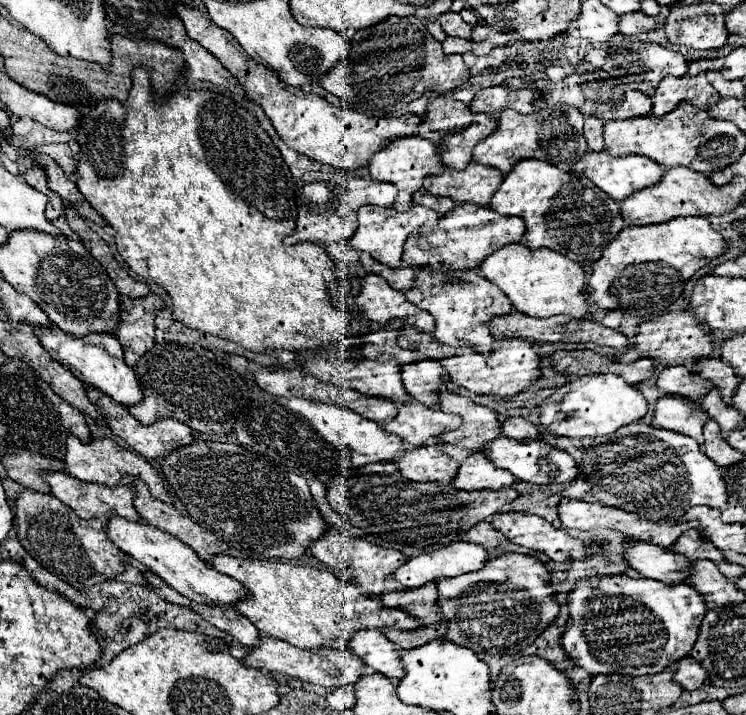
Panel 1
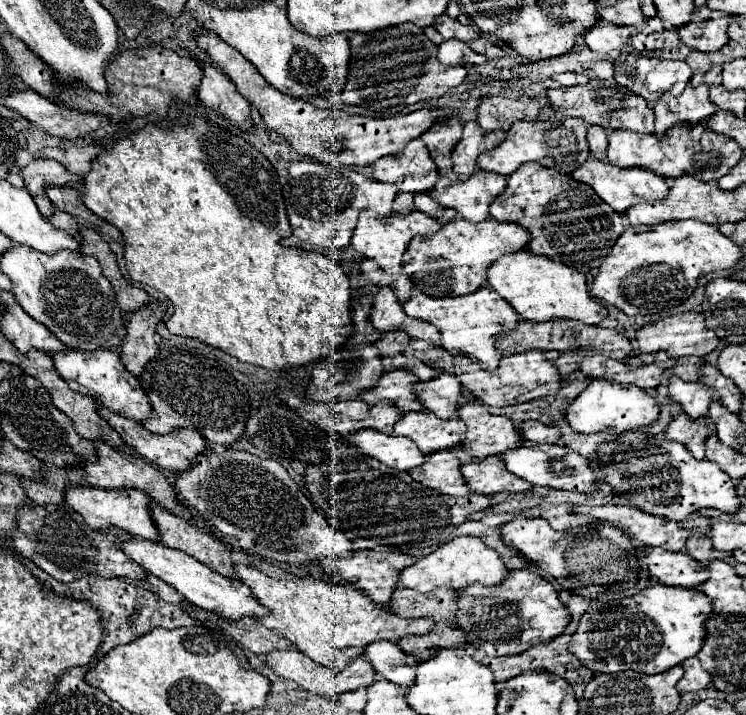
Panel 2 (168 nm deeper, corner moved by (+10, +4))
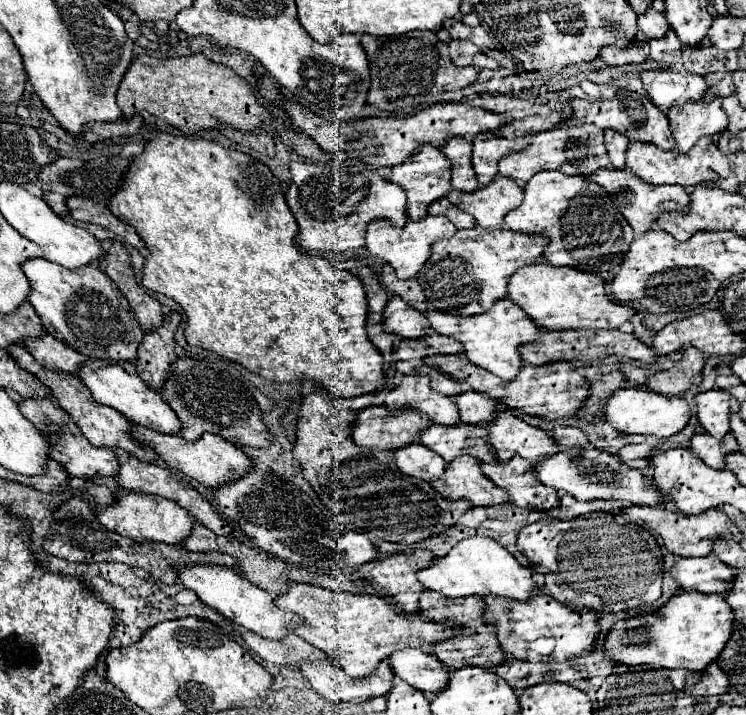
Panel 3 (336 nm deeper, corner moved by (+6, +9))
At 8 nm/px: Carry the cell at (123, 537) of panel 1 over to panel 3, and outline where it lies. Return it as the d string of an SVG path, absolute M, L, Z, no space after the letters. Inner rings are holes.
M187 565L187 567L177 567L175 571L177 571L177 579L187 589L195 591L205 605L217 609L227 619L235 621L237 625L243 625L249 631L255 631L261 637L275 639L275 641L283 639L285 633L291 631L293 623L299 623L297 615L293 615L291 611L279 609L267 591L263 591L261 587L255 587L253 583L249 583L247 579L243 579L229 567L223 567L223 565L193 565L193 567L189 567Z

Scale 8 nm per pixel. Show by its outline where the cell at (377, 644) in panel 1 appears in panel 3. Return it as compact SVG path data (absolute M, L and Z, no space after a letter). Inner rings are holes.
M407 647L403 651L395 651L389 657L389 665L397 677L419 691L441 691L445 687L445 667L443 663L421 647Z

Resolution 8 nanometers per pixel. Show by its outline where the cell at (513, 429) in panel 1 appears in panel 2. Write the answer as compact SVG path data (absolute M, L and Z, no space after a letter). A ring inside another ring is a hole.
M537 420L523 422L521 436L529 444L541 444L541 442L547 442L547 444L563 444L563 440L561 440L563 434L561 434L559 428L547 426L547 424L537 422Z

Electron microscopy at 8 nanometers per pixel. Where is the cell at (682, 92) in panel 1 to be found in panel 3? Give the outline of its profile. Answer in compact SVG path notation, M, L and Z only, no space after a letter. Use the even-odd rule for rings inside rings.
M713 97L709 103L699 99L673 105L667 117L679 153L689 151L701 135L715 135L727 129L727 115L721 109L721 97Z

